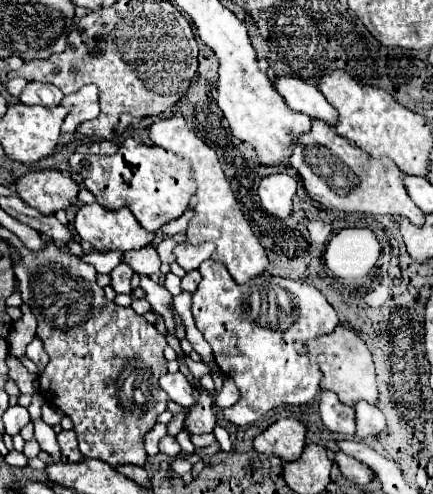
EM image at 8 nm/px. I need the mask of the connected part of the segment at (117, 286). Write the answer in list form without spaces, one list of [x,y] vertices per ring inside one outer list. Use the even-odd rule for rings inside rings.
[[[118,265],[110,277],[112,277],[112,289],[116,293],[132,293],[132,287],[130,287],[130,279],[132,279],[134,271],[128,267],[128,265]]]

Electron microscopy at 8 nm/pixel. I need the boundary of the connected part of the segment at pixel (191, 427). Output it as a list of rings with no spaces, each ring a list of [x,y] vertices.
[[[200,389],[200,401],[190,407],[186,427],[190,433],[198,435],[198,433],[210,433],[214,429],[214,423],[216,417],[212,413],[212,397]]]

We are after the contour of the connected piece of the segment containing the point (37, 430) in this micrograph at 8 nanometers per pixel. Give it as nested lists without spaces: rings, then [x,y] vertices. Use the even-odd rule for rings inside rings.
[[[34,419],[32,423],[34,423],[34,437],[38,439],[42,451],[50,453],[54,461],[60,461],[60,447],[58,447],[58,443],[56,443],[56,433],[54,433],[54,429],[52,429],[48,423],[44,423],[42,419]]]

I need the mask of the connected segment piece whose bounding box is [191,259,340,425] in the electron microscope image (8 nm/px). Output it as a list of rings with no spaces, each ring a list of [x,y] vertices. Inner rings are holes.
[[[208,259],[204,261],[204,279],[200,281],[192,297],[191,311],[196,327],[202,331],[204,339],[210,343],[214,351],[214,359],[220,371],[232,377],[242,393],[240,401],[234,407],[224,409],[226,421],[234,425],[248,425],[258,421],[274,407],[306,405],[320,391],[320,369],[316,367],[316,361],[310,359],[310,353],[304,351],[304,347],[320,335],[330,335],[340,325],[340,321],[334,307],[316,287],[288,279],[282,279],[280,285],[278,277],[270,277],[266,273],[250,279],[246,285],[238,285],[222,263]]]

